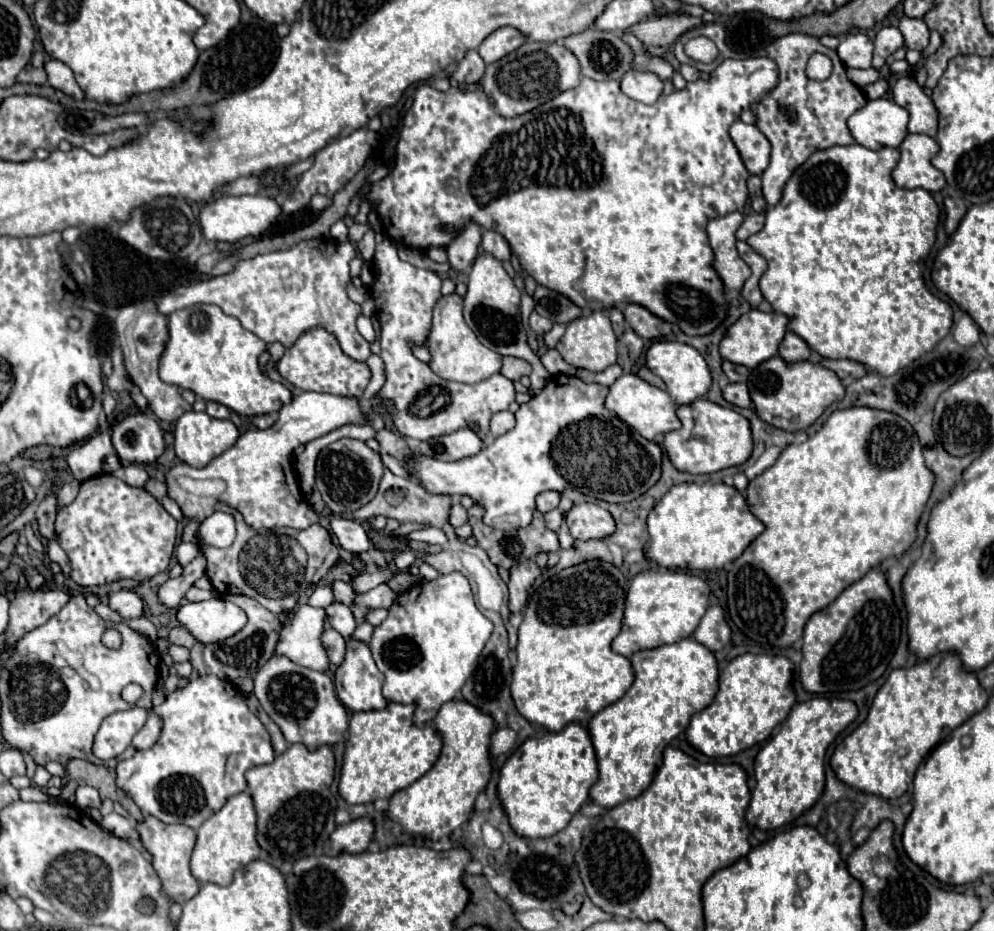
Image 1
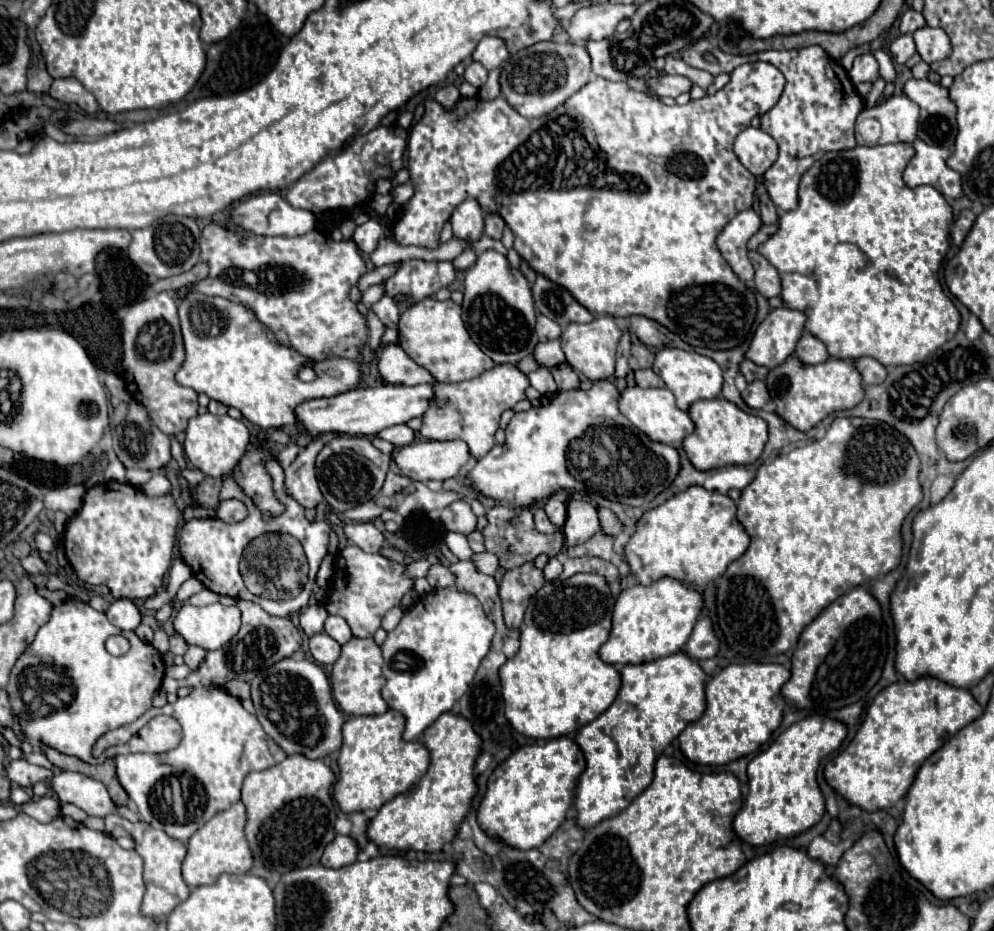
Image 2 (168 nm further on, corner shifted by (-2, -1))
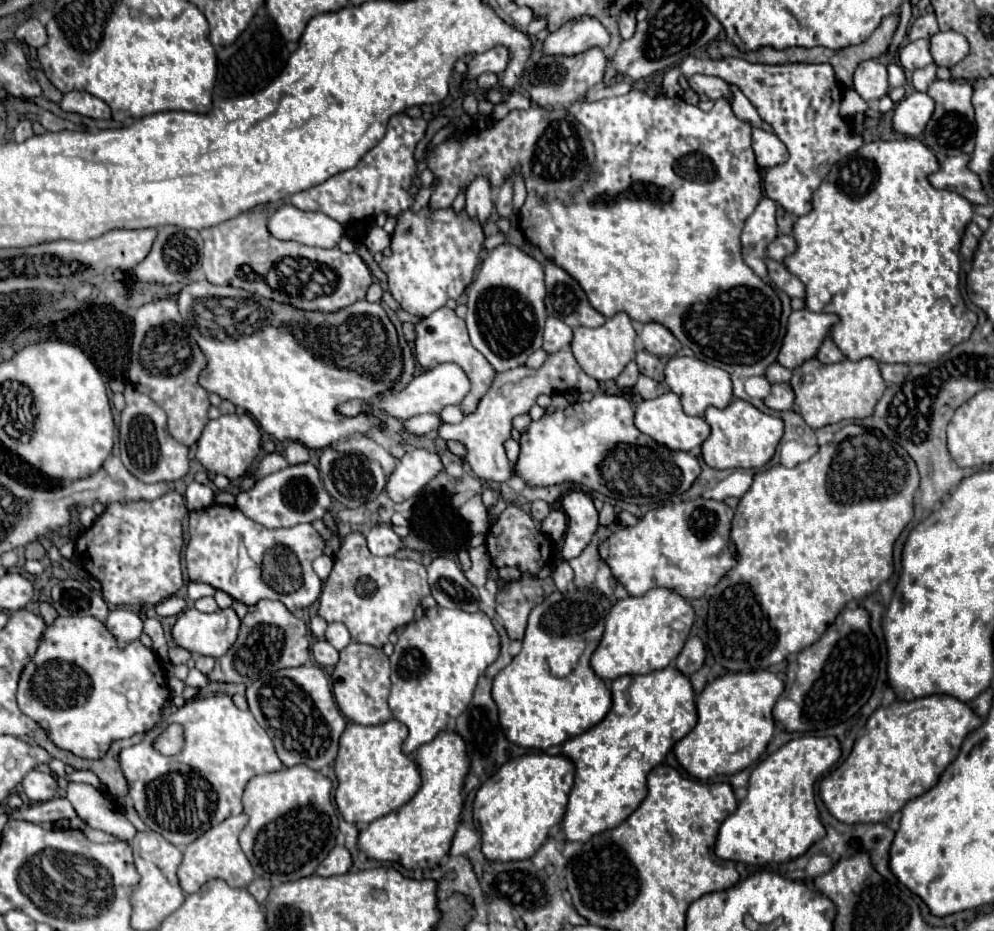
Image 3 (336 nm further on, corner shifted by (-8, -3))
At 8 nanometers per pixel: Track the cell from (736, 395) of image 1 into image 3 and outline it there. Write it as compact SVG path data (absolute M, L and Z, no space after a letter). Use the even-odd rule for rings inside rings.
M777 383L771 389L771 395L765 399L765 405L777 411L787 411L795 407L795 393L791 393L789 383Z

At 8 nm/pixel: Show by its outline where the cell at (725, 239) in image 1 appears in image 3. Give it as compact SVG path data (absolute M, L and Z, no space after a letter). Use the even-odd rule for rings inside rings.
M763 197L757 203L755 211L745 221L745 227L741 233L743 259L761 279L767 277L767 265L765 265L767 243L771 243L779 235L775 211L777 211L777 203L769 197Z

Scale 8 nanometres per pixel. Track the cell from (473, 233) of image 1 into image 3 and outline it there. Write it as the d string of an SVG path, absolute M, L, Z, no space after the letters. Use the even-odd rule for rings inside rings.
M477 177L469 187L467 187L467 207L465 211L469 213L471 219L479 221L485 225L487 217L493 213L493 189L485 177Z

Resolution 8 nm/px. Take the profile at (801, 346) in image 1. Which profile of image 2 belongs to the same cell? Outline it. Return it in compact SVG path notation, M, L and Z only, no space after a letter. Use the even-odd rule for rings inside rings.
M805 333L799 343L797 343L797 349L795 349L795 357L801 359L803 363L823 363L829 359L829 353L827 353L827 347L813 335Z

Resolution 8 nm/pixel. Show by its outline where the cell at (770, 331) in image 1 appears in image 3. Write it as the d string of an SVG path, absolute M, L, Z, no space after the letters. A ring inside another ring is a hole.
M793 311L777 361L787 369L795 369L813 359L835 323L839 323L839 317L831 313Z

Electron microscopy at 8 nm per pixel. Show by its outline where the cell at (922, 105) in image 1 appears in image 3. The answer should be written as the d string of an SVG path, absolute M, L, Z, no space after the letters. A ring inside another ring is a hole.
M935 81L931 83L927 91L935 99L935 113L933 119L927 123L925 129L925 143L927 147L939 157L951 157L951 155L961 155L961 153L973 153L975 149L975 113L971 107L971 95L973 95L973 85L967 83L957 83L957 81Z

